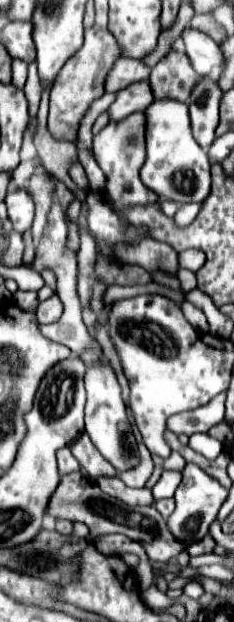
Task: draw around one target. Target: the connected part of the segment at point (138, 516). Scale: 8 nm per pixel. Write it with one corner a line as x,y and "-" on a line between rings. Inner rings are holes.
71,472
71,474
61,476
57,490
49,498
47,514
53,518
63,518
63,520
87,524
91,528
91,538
95,538
99,534
113,534
113,532
125,534
131,540
139,542
151,560
167,562
167,560
177,558
185,550
185,544
169,532
167,520
153,506
131,508
117,498
113,498
113,506
111,506
111,496
101,492
101,488
97,488
97,482
89,476
85,478
81,472

